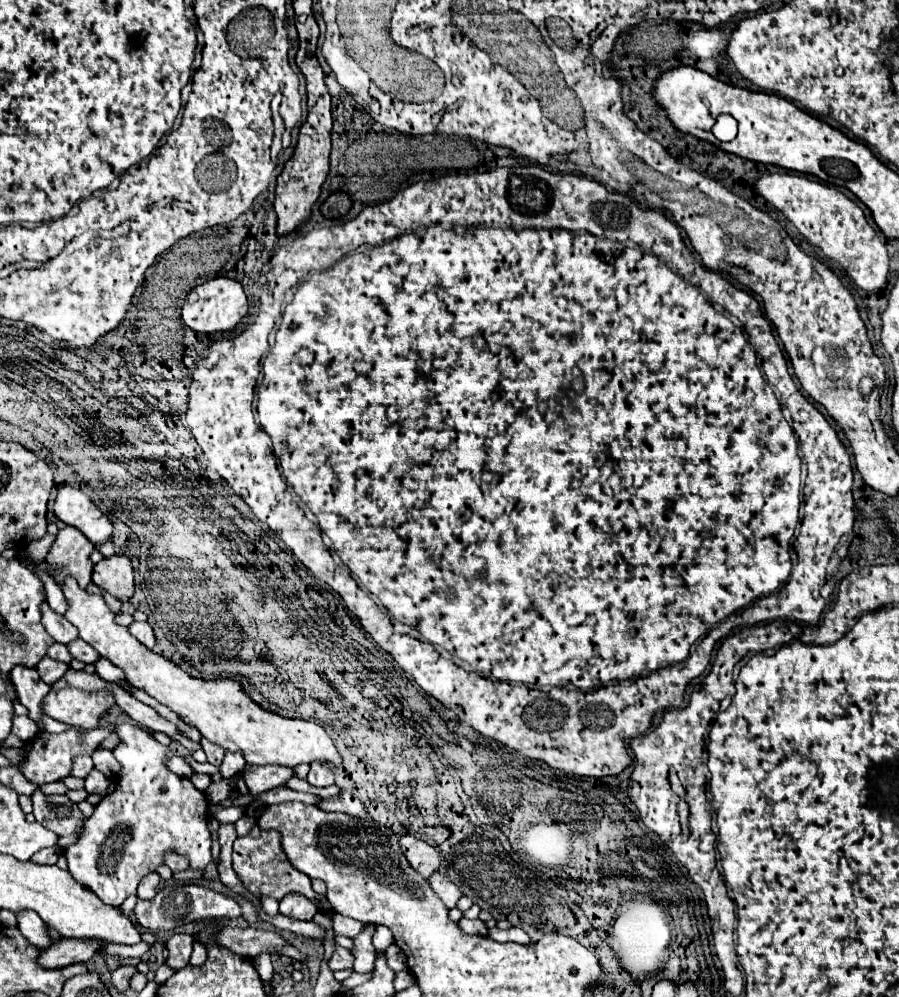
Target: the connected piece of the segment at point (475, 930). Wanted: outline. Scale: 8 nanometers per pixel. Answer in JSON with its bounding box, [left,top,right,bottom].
[457,918,487,934]

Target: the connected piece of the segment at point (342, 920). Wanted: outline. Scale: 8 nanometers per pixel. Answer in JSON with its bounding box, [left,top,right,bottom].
[331,914,363,938]

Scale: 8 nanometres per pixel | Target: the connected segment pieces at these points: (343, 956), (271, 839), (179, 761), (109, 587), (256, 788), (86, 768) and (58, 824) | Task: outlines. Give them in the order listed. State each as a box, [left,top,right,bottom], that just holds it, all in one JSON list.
[[329,942,353,972],[232,826,331,912],[167,754,195,778],[93,556,133,600],[243,766,293,798],[71,756,93,778],[31,790,85,836]]

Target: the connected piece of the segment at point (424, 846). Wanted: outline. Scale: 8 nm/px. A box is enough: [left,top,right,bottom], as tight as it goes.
[399,836,439,876]

